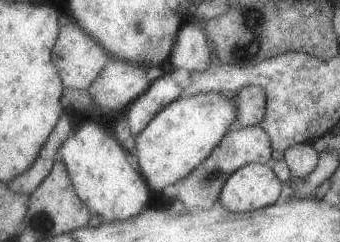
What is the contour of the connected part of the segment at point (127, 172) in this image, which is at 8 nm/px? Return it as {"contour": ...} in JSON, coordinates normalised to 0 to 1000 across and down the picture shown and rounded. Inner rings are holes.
{"contour":[[[262,504],[229,537],[226,554],[206,570],[179,620],[185,661],[200,678],[203,711],[212,715],[215,752],[224,760],[235,814],[279,872],[297,888],[306,917],[376,913],[415,888],[450,818],[450,781],[421,715],[403,711],[397,686],[379,669],[368,636],[371,603],[335,554],[321,554],[321,529],[297,521],[285,504]]]}

